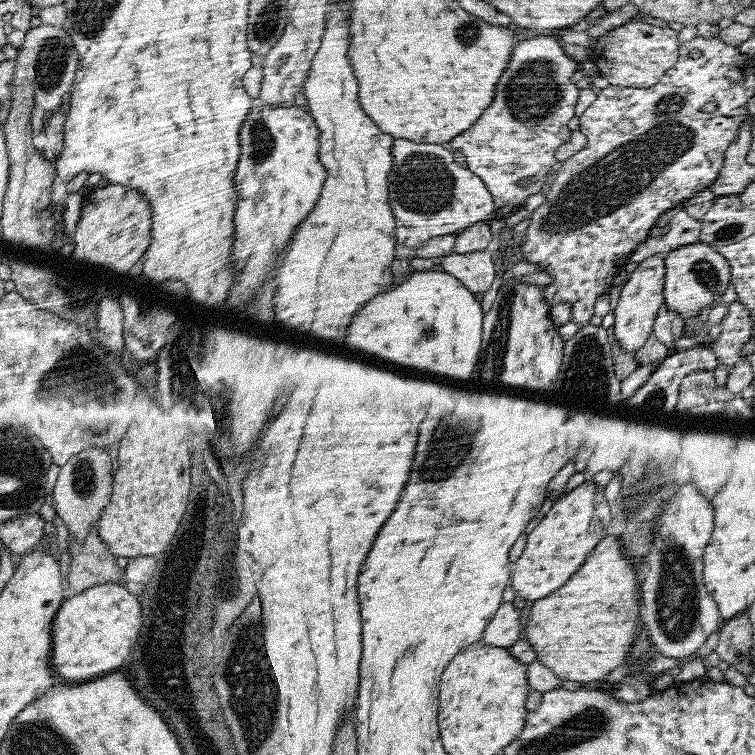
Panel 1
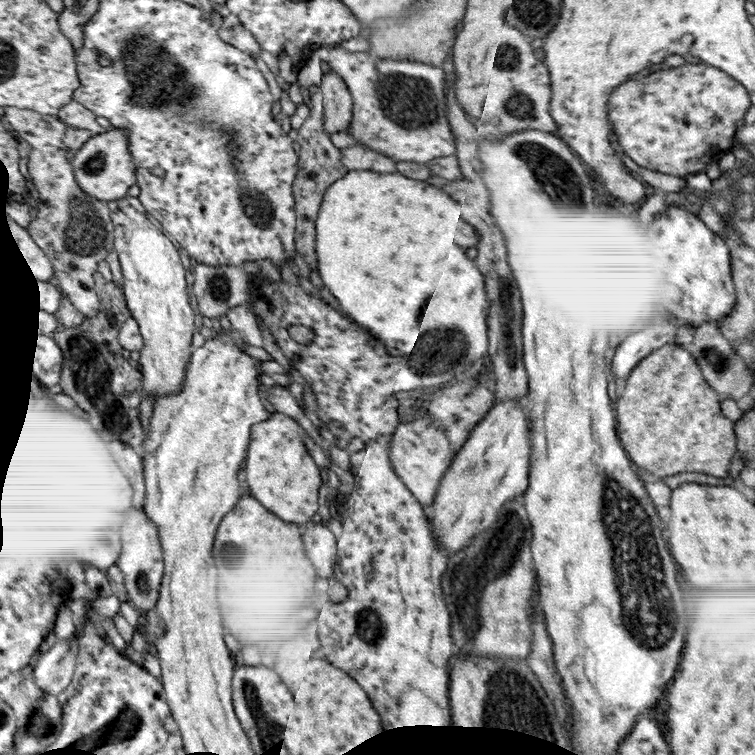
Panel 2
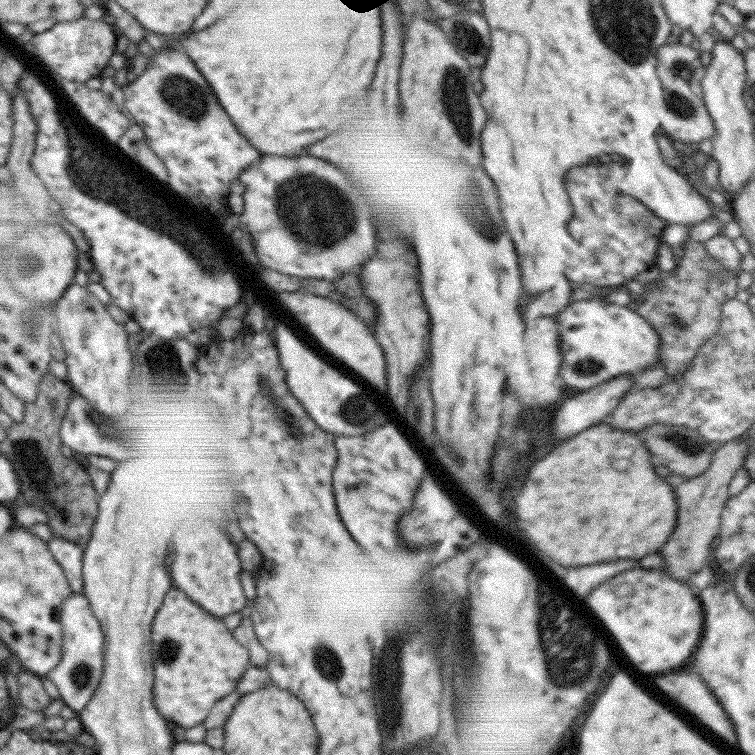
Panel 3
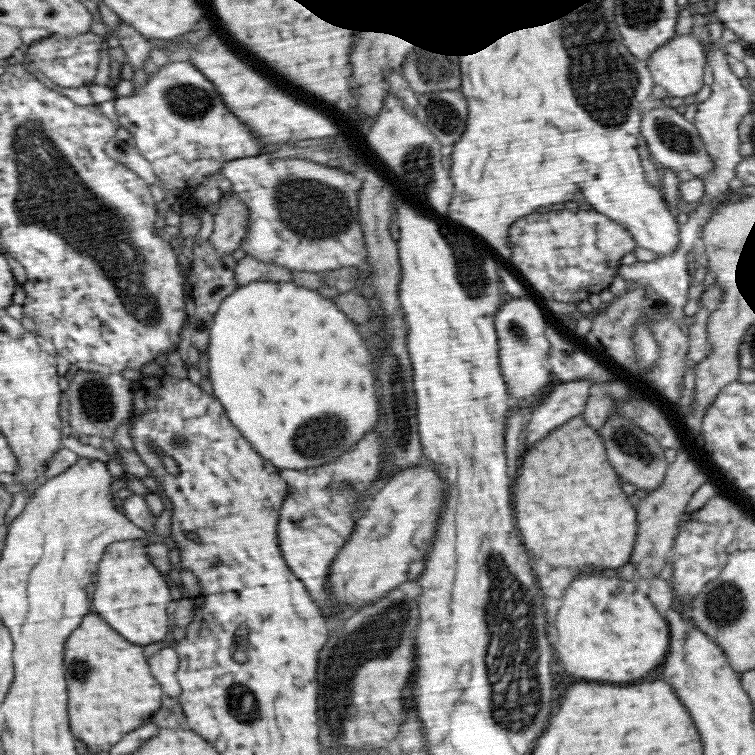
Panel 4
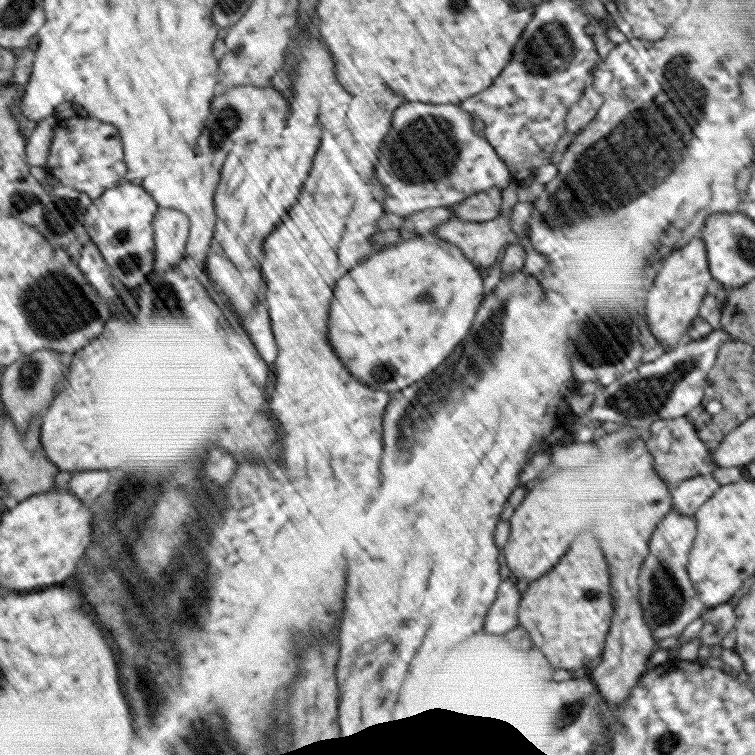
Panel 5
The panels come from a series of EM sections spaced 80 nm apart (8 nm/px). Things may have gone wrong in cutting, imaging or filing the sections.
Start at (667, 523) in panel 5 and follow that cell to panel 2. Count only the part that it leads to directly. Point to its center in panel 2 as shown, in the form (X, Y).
(142, 560)

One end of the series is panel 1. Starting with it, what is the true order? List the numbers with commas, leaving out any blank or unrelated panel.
1, 5, 3, 4, 2

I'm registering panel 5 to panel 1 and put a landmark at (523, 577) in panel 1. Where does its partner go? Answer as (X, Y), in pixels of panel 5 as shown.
(515, 559)

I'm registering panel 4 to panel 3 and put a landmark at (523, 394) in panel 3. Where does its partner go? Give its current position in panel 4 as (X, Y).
(517, 371)

